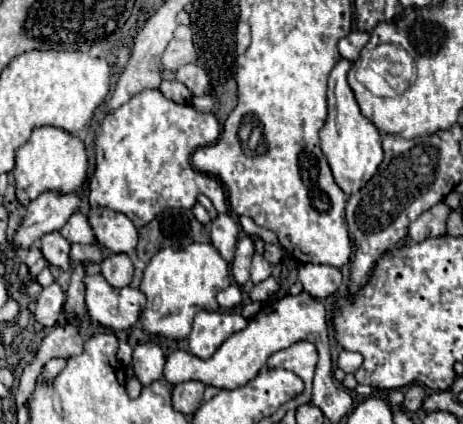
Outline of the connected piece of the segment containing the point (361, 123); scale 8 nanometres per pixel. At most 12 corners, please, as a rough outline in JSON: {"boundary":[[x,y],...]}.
{"boundary":[[330,72],[320,146],[344,194],[358,192],[384,158],[378,128],[346,80]]}

